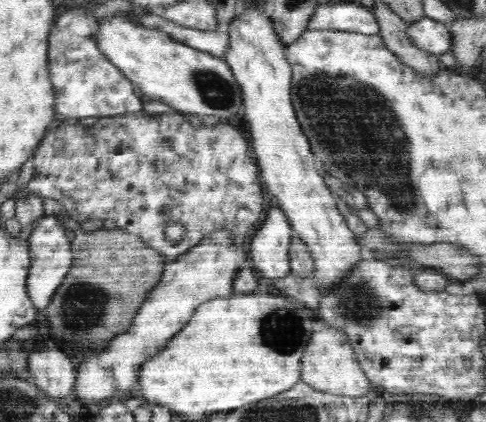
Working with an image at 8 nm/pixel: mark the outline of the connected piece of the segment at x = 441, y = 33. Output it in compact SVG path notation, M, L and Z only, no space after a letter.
M426 16L418 22L408 25L408 35L417 48L422 48L430 54L442 55L449 52L453 38L450 25Z

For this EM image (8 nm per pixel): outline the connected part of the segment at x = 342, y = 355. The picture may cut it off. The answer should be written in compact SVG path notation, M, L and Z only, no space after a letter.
M330 327L312 333L301 360L301 380L316 390L350 397L366 395L371 384L360 368L348 335Z

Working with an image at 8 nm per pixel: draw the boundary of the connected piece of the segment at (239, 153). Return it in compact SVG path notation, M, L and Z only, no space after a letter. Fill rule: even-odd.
M141 111L80 121L74 126L62 123L43 136L33 162L35 172L30 182L13 197L20 199L28 194L38 194L58 200L69 216L80 224L94 218L114 220L116 228L138 234L146 244L160 252L165 262L176 260L214 229L230 229L234 235L232 243L242 245L264 210L259 166L250 140L228 122L213 128L205 125L195 128L180 113L152 116ZM168 222L177 222L184 227L184 234L177 243L170 243L164 235Z

